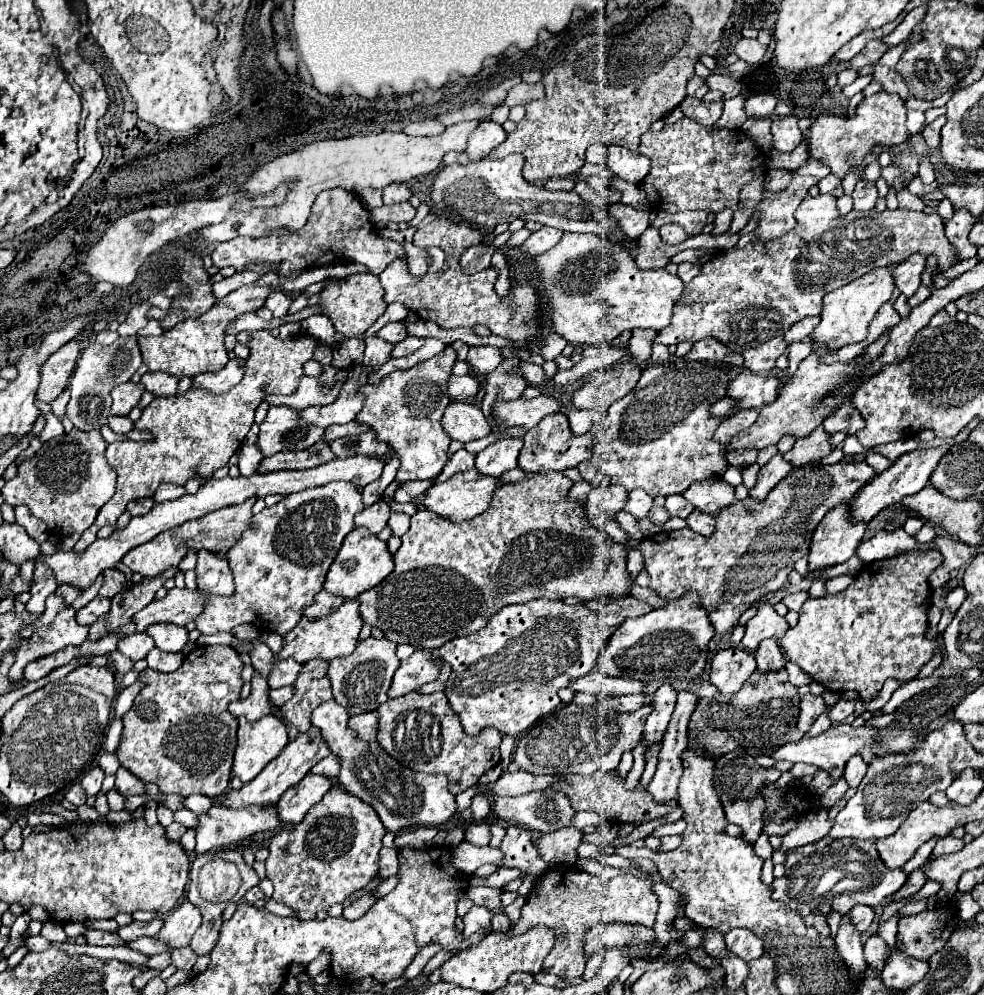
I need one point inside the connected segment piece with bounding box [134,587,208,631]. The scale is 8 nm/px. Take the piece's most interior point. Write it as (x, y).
(180, 605)

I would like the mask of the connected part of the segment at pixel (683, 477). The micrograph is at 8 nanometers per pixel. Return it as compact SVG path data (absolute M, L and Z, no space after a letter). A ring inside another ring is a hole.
M670 359L670 361L664 361L664 363L656 363L656 365L648 365L644 371L642 371L642 377L640 381L636 383L636 389L632 389L632 393L628 393L628 397L616 401L616 405L612 405L608 409L608 415L600 421L600 423L594 423L590 433L594 437L594 449L592 449L592 459L588 459L586 463L580 463L578 465L578 471L582 475L582 479L586 479L592 487L608 487L608 485L622 485L626 489L626 493L630 493L632 489L644 489L648 495L652 497L668 497L668 495L674 495L674 493L682 493L684 489L688 489L694 481L702 481L702 479L708 479L708 477L722 477L724 471L728 469L728 463L726 463L726 457L724 457L724 447L720 443L716 443L712 439L714 431L718 429L718 425L724 421L722 417L708 417L708 407L722 399L726 395L726 385L728 385L728 379L730 379L730 373L722 367L716 367L716 365L708 365L708 363L690 363L690 361L684 361L684 359Z

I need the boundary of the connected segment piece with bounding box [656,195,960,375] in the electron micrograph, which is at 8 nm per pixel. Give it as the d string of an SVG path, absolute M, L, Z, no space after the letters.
M806 195L800 203L800 209L794 213L796 227L786 233L786 237L778 237L772 241L750 241L746 247L732 247L714 253L700 269L700 273L686 283L682 299L676 303L672 323L662 329L656 337L656 343L674 345L684 339L700 341L704 337L714 337L724 343L728 349L744 355L744 367L752 373L768 373L774 369L776 359L786 351L788 344L784 341L784 333L800 319L822 313L822 299L826 293L848 285L850 281L870 273L878 267L890 267L904 263L910 255L920 253L924 257L934 255L938 259L940 269L950 269L960 259L944 235L944 221L938 213L912 213L912 211L850 211L848 215L840 215L836 209L836 199L828 199L828 195L810 197Z

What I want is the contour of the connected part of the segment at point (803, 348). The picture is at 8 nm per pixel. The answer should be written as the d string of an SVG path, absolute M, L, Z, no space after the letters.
M801 341L792 343L790 347L788 347L788 375L789 377L794 375L794 371L796 371L796 367L798 367L798 363L802 361L802 359L806 359L808 355L812 355L814 351L818 349L818 345L816 343L810 343L810 341Z

